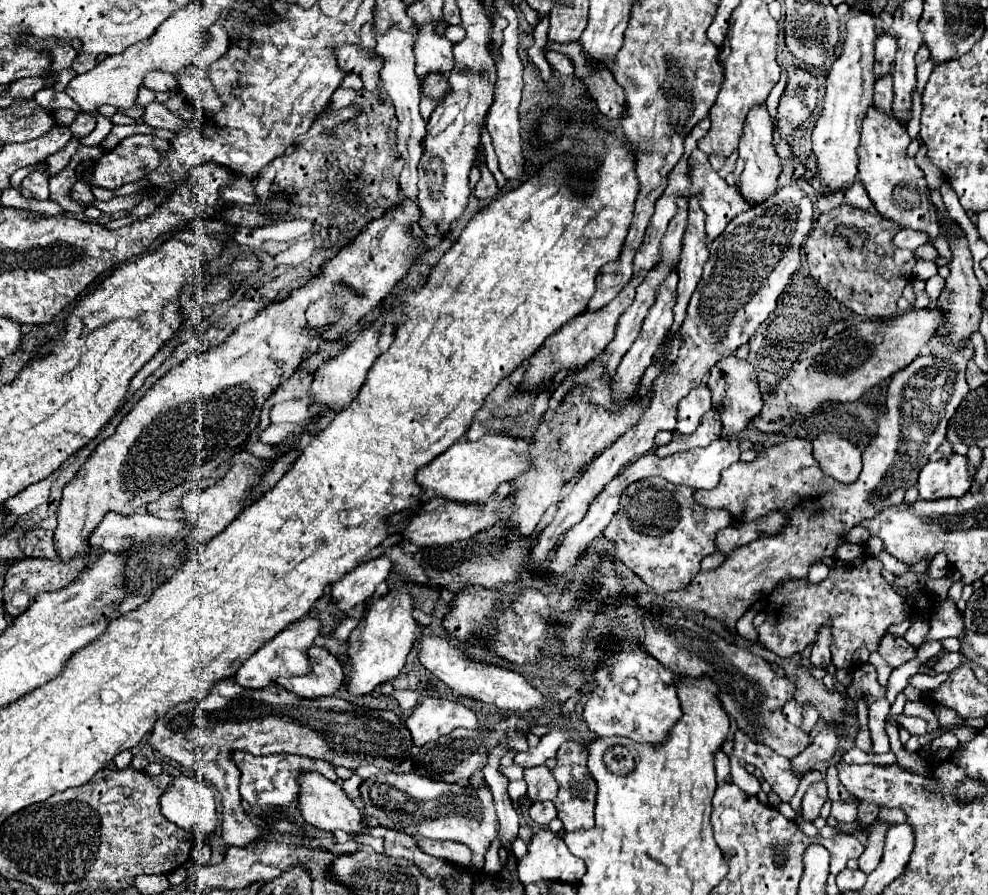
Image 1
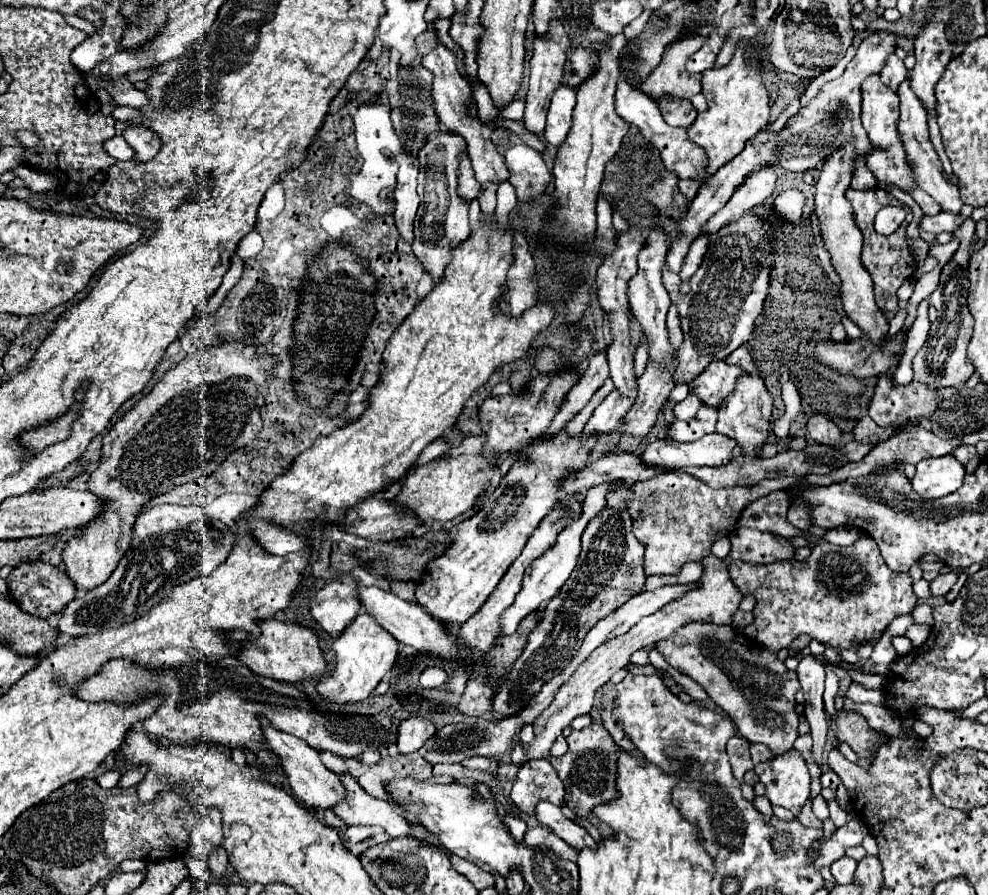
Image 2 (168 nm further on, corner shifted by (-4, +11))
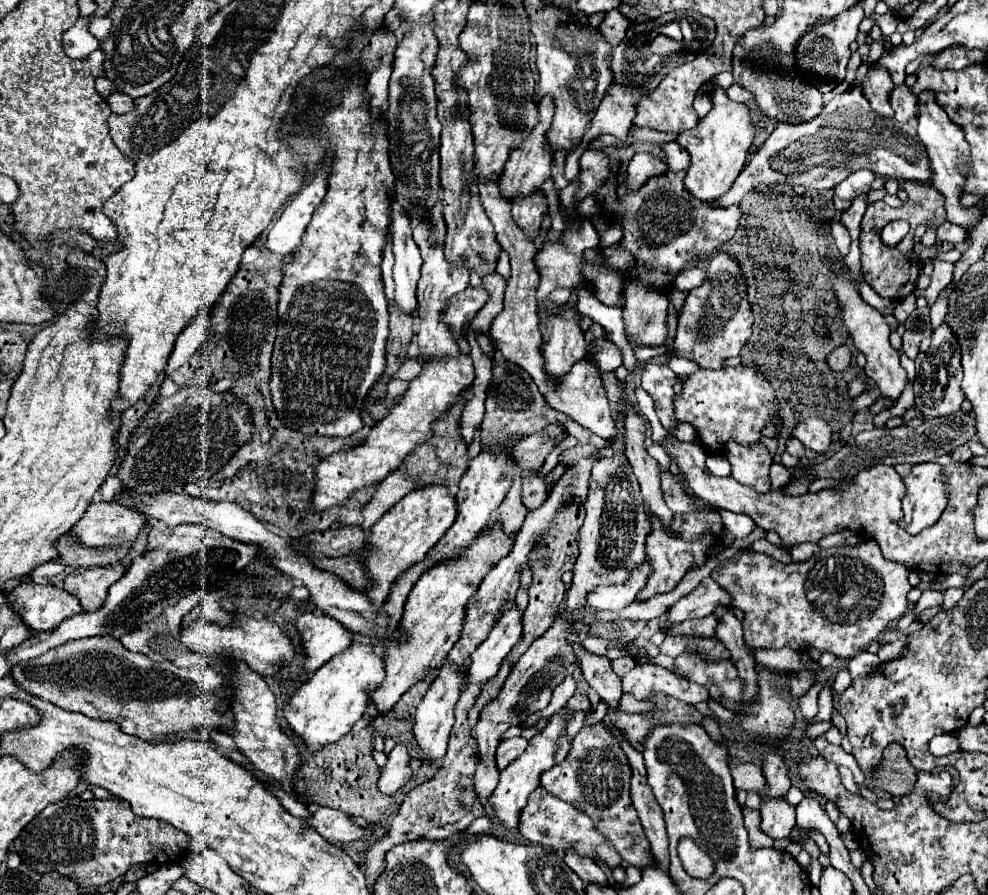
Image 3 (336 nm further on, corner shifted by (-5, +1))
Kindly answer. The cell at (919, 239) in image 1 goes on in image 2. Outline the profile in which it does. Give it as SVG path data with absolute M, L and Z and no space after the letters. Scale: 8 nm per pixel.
M964 205L962 211L960 211L960 215L954 215L954 213L950 213L950 211L940 211L940 213L934 215L934 217L924 215L922 221L920 221L920 229L928 231L928 233L934 233L934 235L938 235L938 233L942 233L942 231L952 233L954 229L958 229L958 225L960 225L966 217L970 217L970 213L972 213L972 205Z

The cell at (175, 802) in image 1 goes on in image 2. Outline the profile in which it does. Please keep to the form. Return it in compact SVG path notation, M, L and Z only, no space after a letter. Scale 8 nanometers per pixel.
M210 807L190 833L188 855L208 859L218 845L222 845L222 817L216 807Z

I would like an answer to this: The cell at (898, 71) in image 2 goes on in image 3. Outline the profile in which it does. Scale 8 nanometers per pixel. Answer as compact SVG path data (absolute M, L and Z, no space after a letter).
M899 85L891 93L891 107L895 111L895 119L901 123L907 123L909 119L917 117L917 99L909 91L907 85Z

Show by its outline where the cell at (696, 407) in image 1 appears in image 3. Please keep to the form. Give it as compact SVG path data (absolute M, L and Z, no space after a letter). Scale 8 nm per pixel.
M679 423L673 431L671 431L671 435L673 435L673 439L679 439L681 443L693 443L695 441L695 431L691 429L691 425L687 425L687 423Z

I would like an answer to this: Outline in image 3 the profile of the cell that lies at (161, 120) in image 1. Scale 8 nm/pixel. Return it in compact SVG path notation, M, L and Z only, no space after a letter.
M114 93L106 99L113 113L122 115L129 113L133 107L133 99L129 99L124 93Z

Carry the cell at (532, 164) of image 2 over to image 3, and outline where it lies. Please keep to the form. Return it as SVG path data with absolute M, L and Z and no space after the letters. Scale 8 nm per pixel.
M541 191L527 195L527 197L517 197L513 201L513 209L511 215L515 219L515 223L519 223L519 229L525 231L527 239L535 241L541 225L543 225L543 217L547 215L549 207L547 207L547 199Z

